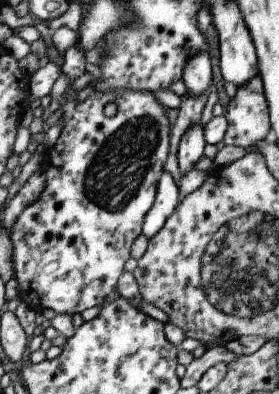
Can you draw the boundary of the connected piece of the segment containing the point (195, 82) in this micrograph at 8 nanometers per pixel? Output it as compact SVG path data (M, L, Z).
M208 52L192 53L194 58L189 59L189 63L183 72L183 83L187 88L187 93L192 96L202 96L207 88L212 85L212 69Z

